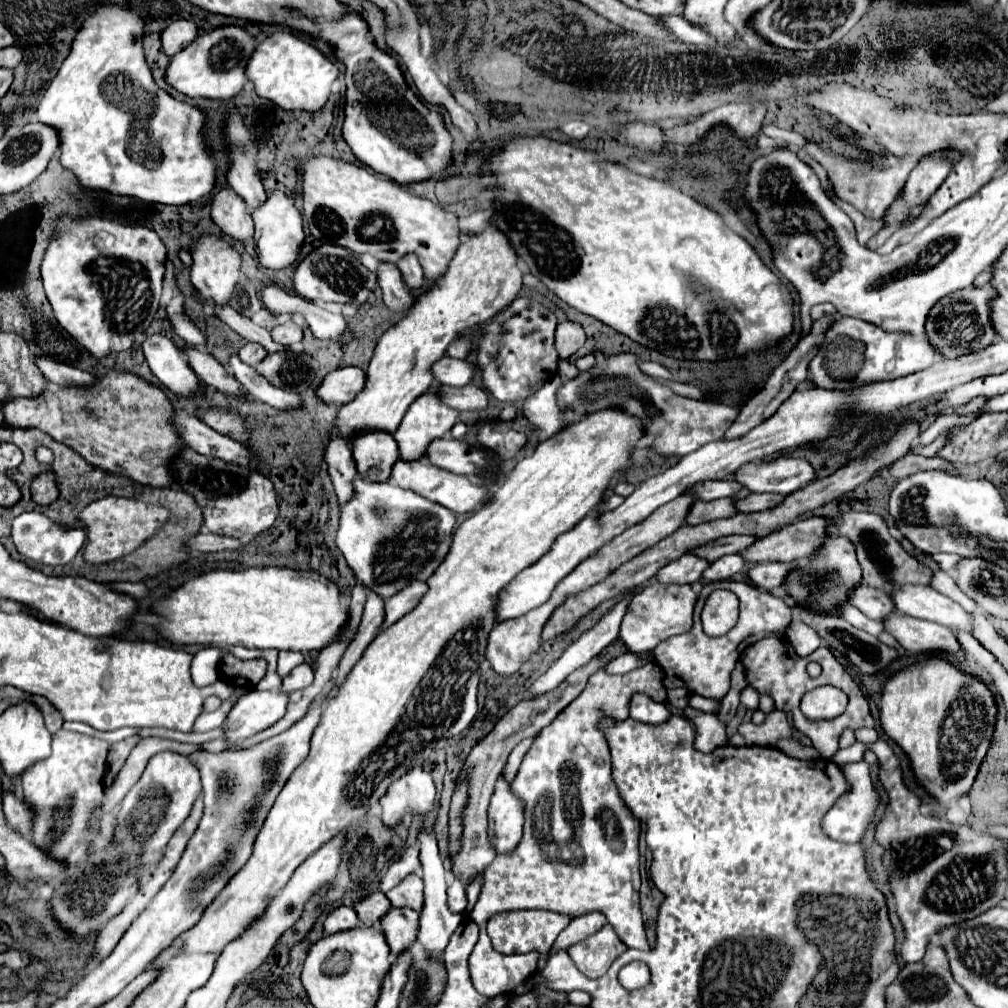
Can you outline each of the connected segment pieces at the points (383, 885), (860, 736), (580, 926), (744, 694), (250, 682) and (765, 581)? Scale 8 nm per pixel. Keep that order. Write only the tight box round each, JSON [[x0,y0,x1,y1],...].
[[380,846,418,892],[854,728,878,744],[548,912,606,958],[740,688,758,710],[218,654,266,686],[748,562,796,590]]

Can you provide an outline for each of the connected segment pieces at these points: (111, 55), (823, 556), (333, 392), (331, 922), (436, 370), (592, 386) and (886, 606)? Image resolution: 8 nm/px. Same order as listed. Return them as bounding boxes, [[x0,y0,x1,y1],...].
[[38,4,218,206],[782,538,862,616],[316,368,366,404],[324,906,360,934],[430,356,474,386],[556,354,738,456],[850,584,894,620]]

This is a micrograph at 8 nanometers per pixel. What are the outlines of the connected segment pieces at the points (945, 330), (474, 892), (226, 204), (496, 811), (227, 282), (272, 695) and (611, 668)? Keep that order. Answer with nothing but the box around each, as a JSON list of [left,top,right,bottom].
[[926,286,996,358],[463,878,482,917],[212,188,254,244],[488,778,522,854],[192,236,240,306],[222,692,288,742],[606,653,648,674]]

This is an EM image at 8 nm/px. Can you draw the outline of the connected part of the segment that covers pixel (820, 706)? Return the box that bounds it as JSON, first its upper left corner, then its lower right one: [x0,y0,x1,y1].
[800,686,848,720]

